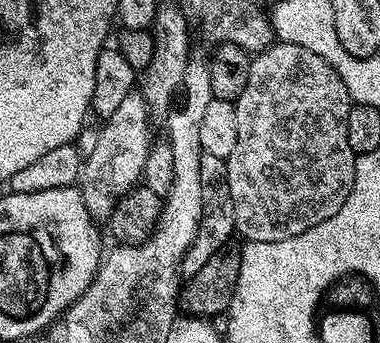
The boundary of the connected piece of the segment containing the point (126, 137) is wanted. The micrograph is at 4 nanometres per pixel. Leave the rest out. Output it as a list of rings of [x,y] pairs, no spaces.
[[[134,91],[130,95],[126,95],[126,99],[122,99],[122,103],[114,111],[114,115],[107,117],[101,124],[104,126],[101,127],[100,134],[97,135],[96,142],[92,145],[92,150],[86,153],[86,156],[83,158],[78,178],[78,188],[82,199],[86,203],[86,211],[92,216],[93,221],[97,223],[107,222],[108,217],[114,211],[116,200],[122,194],[135,189],[138,182],[143,178],[144,168],[146,167],[146,155],[154,144],[152,129],[148,126],[148,117],[150,118],[148,104],[145,103],[139,92]]]

